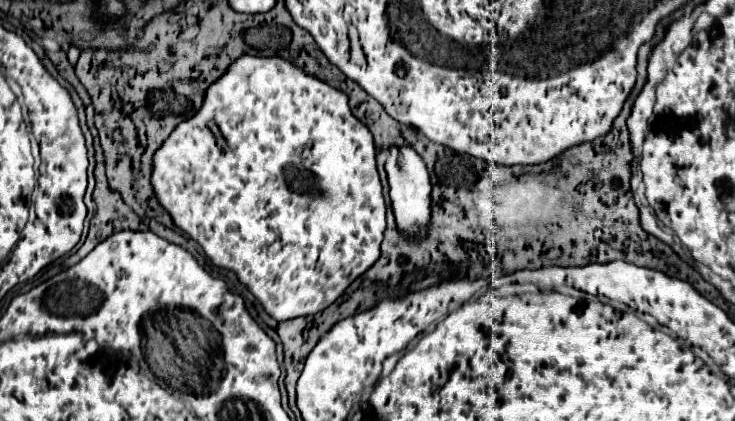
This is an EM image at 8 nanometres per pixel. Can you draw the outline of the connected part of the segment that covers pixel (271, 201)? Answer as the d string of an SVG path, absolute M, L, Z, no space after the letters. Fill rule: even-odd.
M242 54L236 62L232 62L232 66L228 66L228 70L216 82L212 82L212 86L208 86L200 110L192 118L180 122L180 126L176 126L176 130L172 130L172 134L164 140L160 150L156 150L152 158L150 182L156 200L166 208L174 224L182 228L190 238L194 238L216 266L234 270L240 282L248 286L248 290L260 300L264 310L274 320L290 320L328 308L360 274L364 274L380 258L380 244L386 228L386 206L376 168L376 148L372 132L350 112L348 96L342 90L320 82L312 74L308 76L308 72L304 72L300 66L284 58L256 58L250 54ZM210 120L218 120L220 134L224 136L228 150L222 150L216 134L208 128Z

